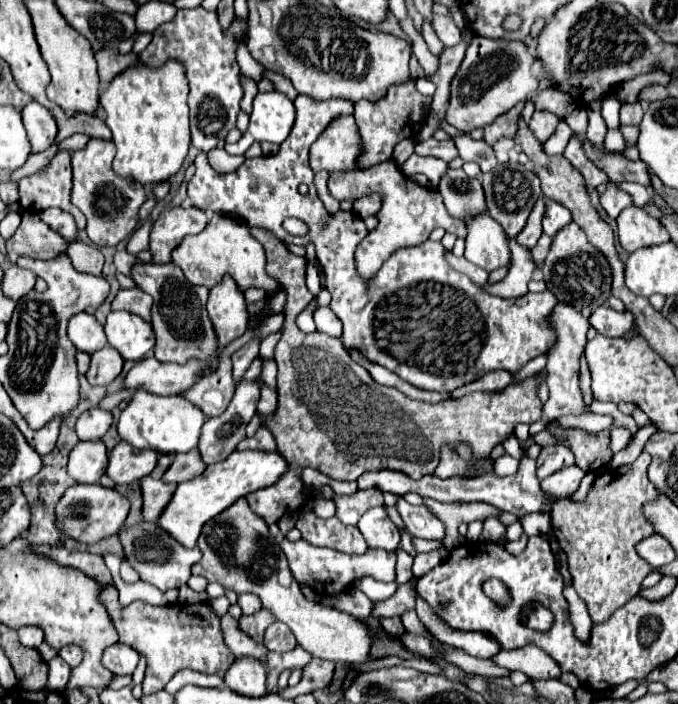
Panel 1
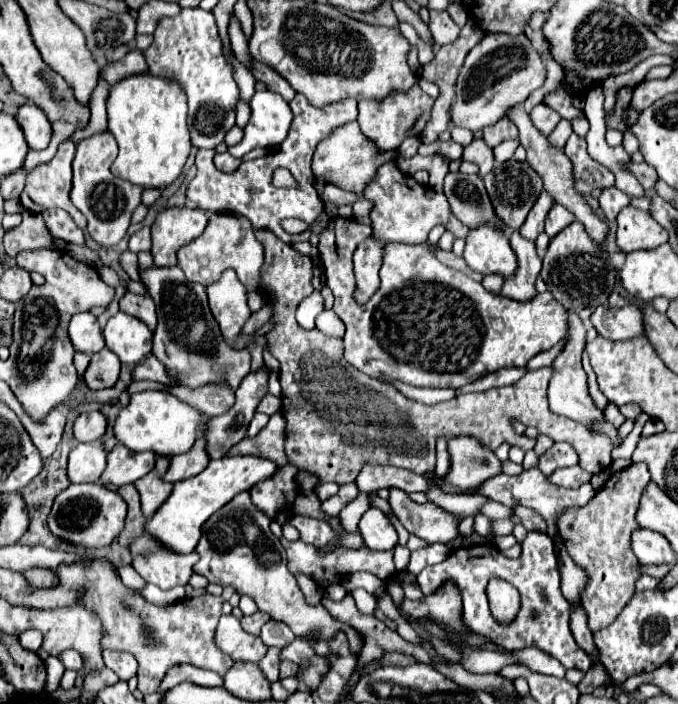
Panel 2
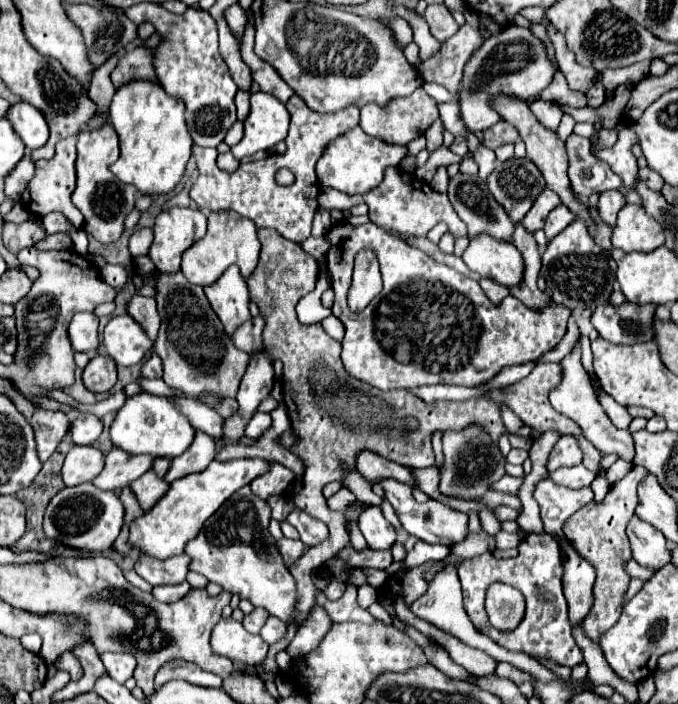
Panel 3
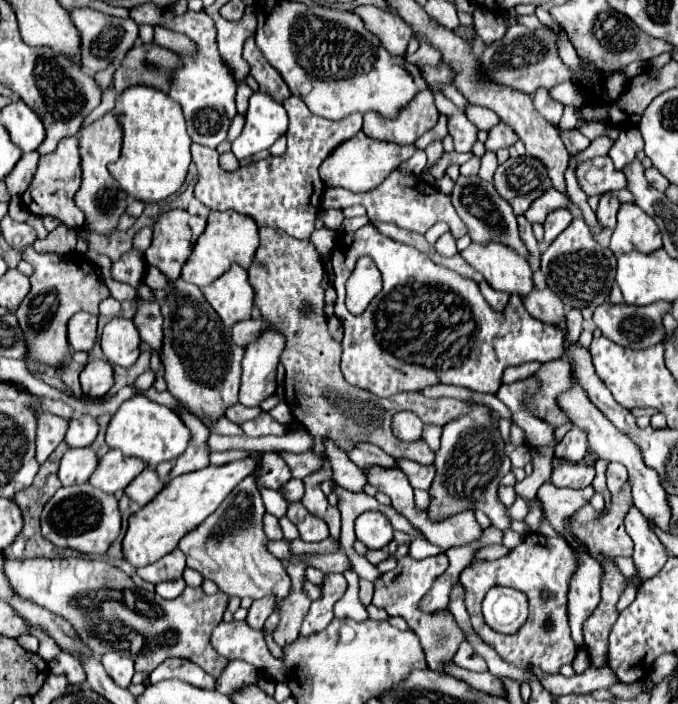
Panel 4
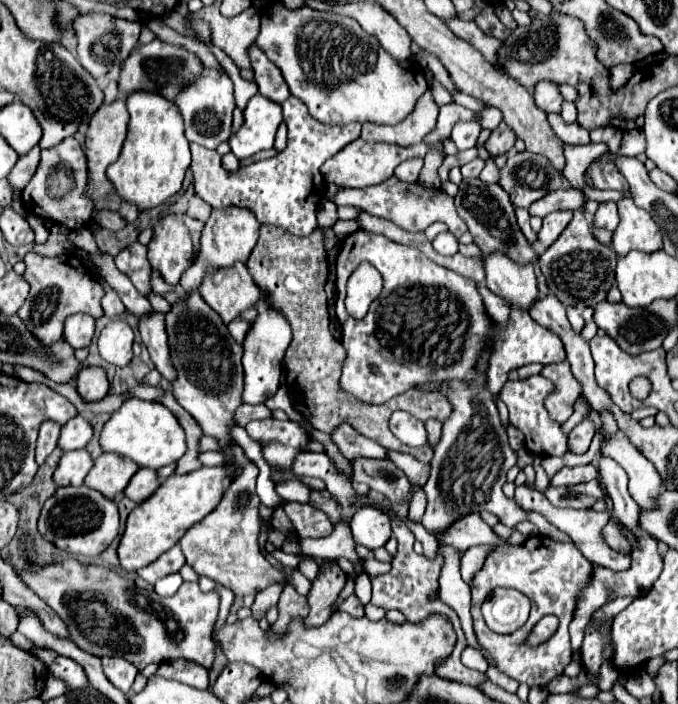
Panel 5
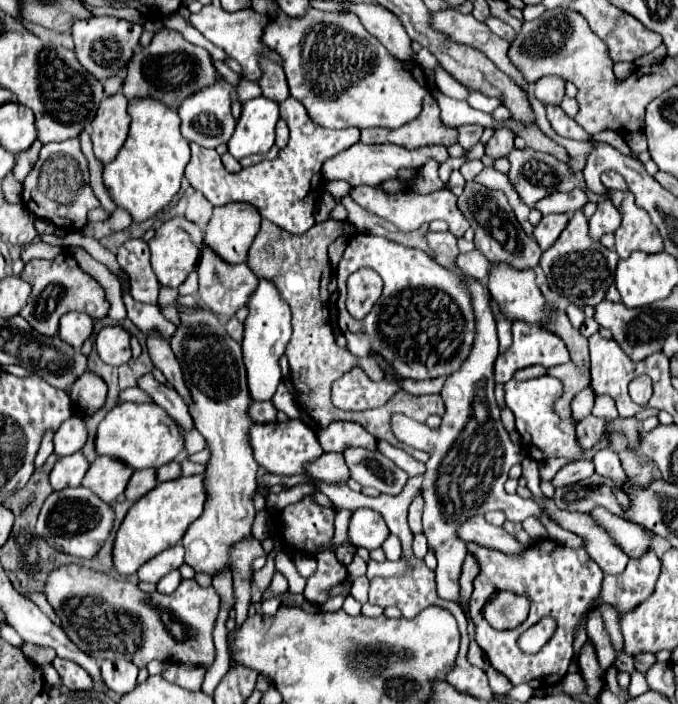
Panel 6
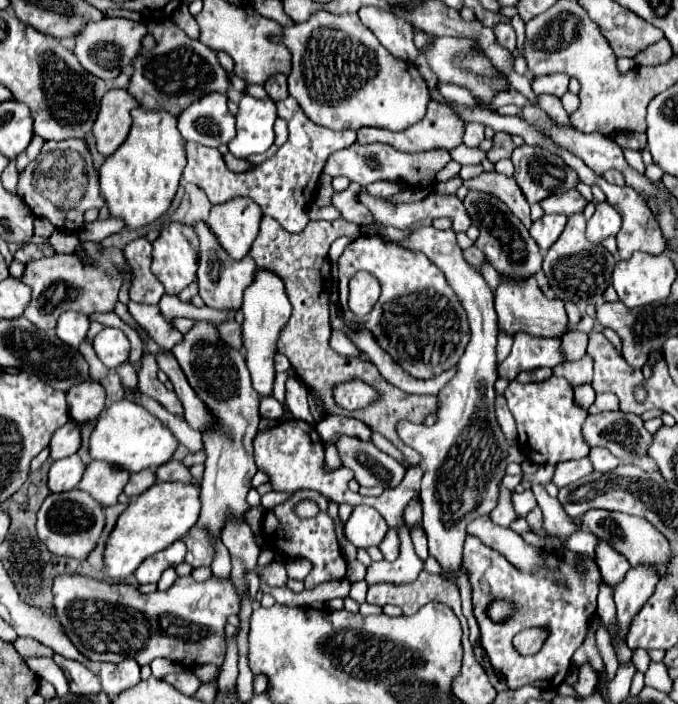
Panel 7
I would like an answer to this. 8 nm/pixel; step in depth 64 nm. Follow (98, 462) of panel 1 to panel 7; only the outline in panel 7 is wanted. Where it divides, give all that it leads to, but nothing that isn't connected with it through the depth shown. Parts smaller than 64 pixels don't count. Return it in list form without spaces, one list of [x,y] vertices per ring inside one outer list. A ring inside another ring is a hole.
[[[78,456],[58,460],[52,464],[48,472],[48,488],[50,492],[68,492],[76,488],[76,484],[82,480],[82,474],[84,474],[84,464]]]

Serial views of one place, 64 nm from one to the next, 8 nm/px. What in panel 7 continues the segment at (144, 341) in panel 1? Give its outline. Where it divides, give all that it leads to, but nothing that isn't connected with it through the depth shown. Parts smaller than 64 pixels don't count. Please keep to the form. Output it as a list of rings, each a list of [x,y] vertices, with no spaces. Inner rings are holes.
[[[104,328],[94,338],[94,350],[104,366],[116,368],[124,360],[128,360],[130,354],[130,342],[118,328]]]

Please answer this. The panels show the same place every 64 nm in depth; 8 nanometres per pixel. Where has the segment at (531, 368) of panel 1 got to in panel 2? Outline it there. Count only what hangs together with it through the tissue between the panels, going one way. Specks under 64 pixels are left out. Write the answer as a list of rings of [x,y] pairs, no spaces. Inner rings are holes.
[[[566,338],[560,340],[554,348],[550,348],[550,350],[546,350],[546,352],[540,352],[538,356],[534,356],[534,358],[526,364],[528,371],[536,370],[536,368],[540,368],[540,366],[550,366],[550,364],[556,360],[556,356],[564,350],[564,346],[566,346]]]

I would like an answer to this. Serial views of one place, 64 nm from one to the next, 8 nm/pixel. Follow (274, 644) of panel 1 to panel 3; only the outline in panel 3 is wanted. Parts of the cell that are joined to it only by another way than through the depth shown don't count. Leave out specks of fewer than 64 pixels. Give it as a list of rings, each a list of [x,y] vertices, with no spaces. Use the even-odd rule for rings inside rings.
[[[270,616],[270,618],[266,620],[266,624],[264,624],[264,628],[260,630],[260,636],[262,636],[264,642],[274,644],[278,638],[284,636],[284,632],[286,632],[286,624],[284,624],[280,618]]]

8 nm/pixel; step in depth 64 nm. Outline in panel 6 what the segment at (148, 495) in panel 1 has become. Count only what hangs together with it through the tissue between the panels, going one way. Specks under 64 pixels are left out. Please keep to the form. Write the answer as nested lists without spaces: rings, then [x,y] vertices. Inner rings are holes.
[[[140,470],[140,472],[134,472],[128,486],[126,486],[126,498],[128,500],[138,500],[140,496],[144,496],[146,492],[150,492],[154,486],[158,484],[156,480],[156,470]]]

